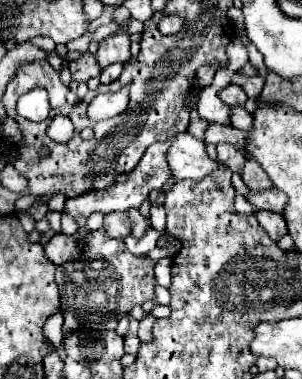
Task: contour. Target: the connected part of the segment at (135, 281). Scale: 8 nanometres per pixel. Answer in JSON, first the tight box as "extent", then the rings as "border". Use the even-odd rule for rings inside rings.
{"extent":[44,230,156,336],"border":[[[78,230],[72,236],[54,234],[44,246],[46,258],[56,266],[56,284],[62,298],[62,332],[64,336],[84,326],[98,326],[100,330],[116,330],[122,316],[134,306],[142,306],[156,298],[154,260],[148,256],[134,256],[124,240],[108,238],[104,230]]]}

